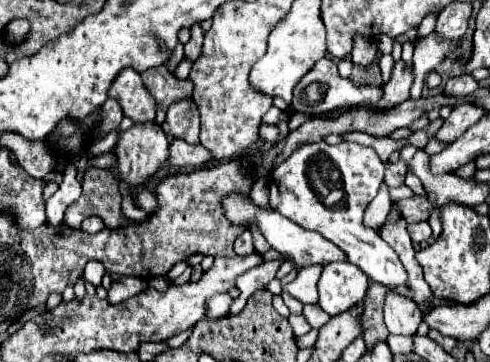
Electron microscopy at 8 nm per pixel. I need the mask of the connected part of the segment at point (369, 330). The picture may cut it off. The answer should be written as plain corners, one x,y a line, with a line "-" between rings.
372,282
368,284
368,292
366,292
366,304
364,304
364,314
362,314
362,328
364,328
364,340
366,346
370,346
376,340
386,340
388,330
382,318
382,310
384,310
384,298
388,294
388,288

